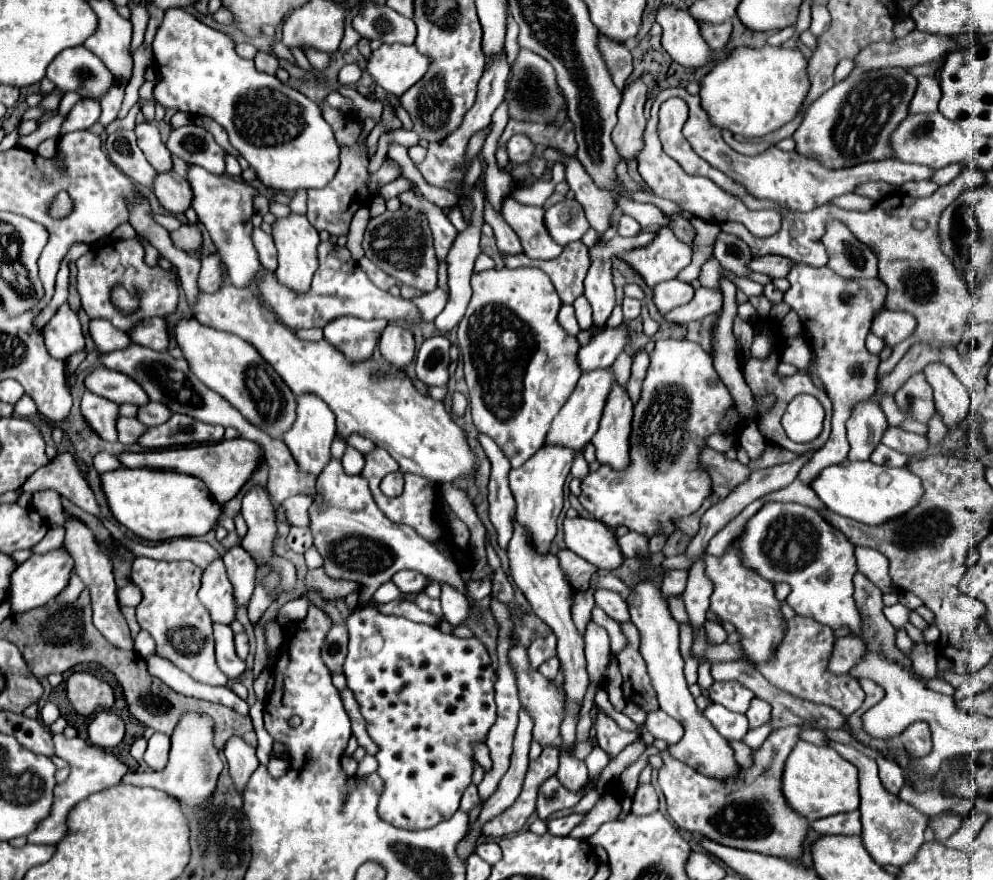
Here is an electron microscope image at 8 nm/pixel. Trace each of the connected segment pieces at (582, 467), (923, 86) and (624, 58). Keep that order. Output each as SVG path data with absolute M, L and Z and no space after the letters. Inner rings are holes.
M577 453L577 455L575 455L573 467L571 467L571 475L573 475L575 479L581 479L581 481L589 475L589 465L587 465L587 461L583 459L583 455L581 455L581 453Z
M917 77L917 91L909 105L911 113L919 111L937 111L937 103L941 99L939 81L935 77Z
M599 37L599 49L603 49L603 59L607 61L615 87L623 91L633 71L629 49L625 45L615 45L615 41L603 41L603 37Z

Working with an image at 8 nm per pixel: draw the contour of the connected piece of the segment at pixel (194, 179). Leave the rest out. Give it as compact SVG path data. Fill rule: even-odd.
M189 167L189 177L187 177L191 189L193 189L193 209L199 215L199 221L205 225L209 231L221 259L225 261L229 269L229 279L235 287L247 287L255 281L257 273L261 271L259 257L255 247L251 245L251 215L253 215L253 195L257 191L245 183L237 181L233 177L225 175L211 175L201 167Z

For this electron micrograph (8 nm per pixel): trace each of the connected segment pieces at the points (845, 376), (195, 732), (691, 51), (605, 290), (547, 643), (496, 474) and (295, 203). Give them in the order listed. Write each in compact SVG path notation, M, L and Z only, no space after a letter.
M803 263L791 269L787 281L791 283L791 287L785 291L783 301L797 311L807 341L811 341L813 349L811 373L819 377L829 399L833 401L831 435L823 449L815 451L797 475L797 479L809 487L825 467L845 461L849 449L845 437L845 423L851 417L853 407L857 403L869 401L877 389L877 367L881 359L867 351L865 337L871 331L875 315L885 309L887 285L881 279L843 279L827 267L809 267Z
M185 713L183 721L175 727L175 733L171 735L171 753L167 769L163 771L151 771L151 773L127 773L121 783L131 785L149 785L155 789L161 789L169 795L177 795L189 805L199 805L207 799L207 795L213 793L217 777L221 773L221 759L219 751L213 747L213 725L209 717L201 717L199 713Z
M661 7L657 11L657 23L663 27L663 49L683 67L699 69L711 61L711 47L703 41L699 25L687 11L675 7Z
M639 233L635 237L623 239L613 237L611 241L599 241L591 247L593 265L585 277L585 297L593 307L593 323L597 327L605 325L615 307L615 285L611 275L611 255L631 251L637 247L647 247L655 239L655 233Z
M549 635L549 637L543 637L543 639L537 639L533 641L529 647L527 647L527 657L529 657L529 663L533 669L539 669L539 665L551 657L555 657L555 635Z
M479 435L479 441L491 461L491 479L489 479L489 519L497 531L497 543L501 549L507 549L507 543L513 535L511 517L515 513L515 499L509 489L507 473L511 469L503 451L487 435Z
M304 189L298 190L290 201L290 209L293 213L307 213L307 191Z

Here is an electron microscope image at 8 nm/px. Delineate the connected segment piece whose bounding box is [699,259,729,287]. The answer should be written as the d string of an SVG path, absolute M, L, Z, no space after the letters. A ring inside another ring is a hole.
M711 259L711 261L707 261L707 263L701 267L699 281L701 281L701 285L707 285L707 287L719 287L719 275L721 275L721 273L727 273L727 275L729 275L729 271L725 271L715 259Z

